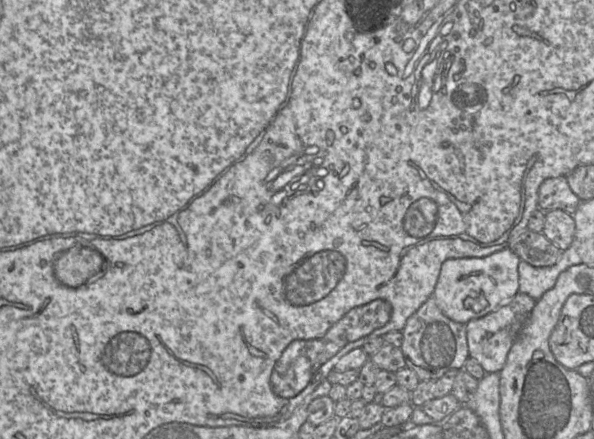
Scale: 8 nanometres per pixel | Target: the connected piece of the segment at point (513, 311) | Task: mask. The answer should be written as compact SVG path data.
M519 292L494 311L465 323L469 357L475 359L486 374L502 370L508 353L535 304L536 300Z

